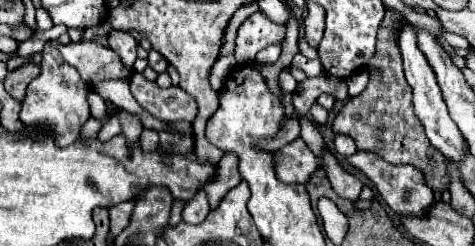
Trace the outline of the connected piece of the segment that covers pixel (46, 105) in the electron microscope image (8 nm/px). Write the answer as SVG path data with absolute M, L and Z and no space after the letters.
M46 42L40 63L40 76L36 76L22 100L20 120L24 124L54 124L52 132L56 136L58 146L68 146L80 136L82 124L88 120L88 92L90 86L80 78L80 74L70 68L56 46Z

